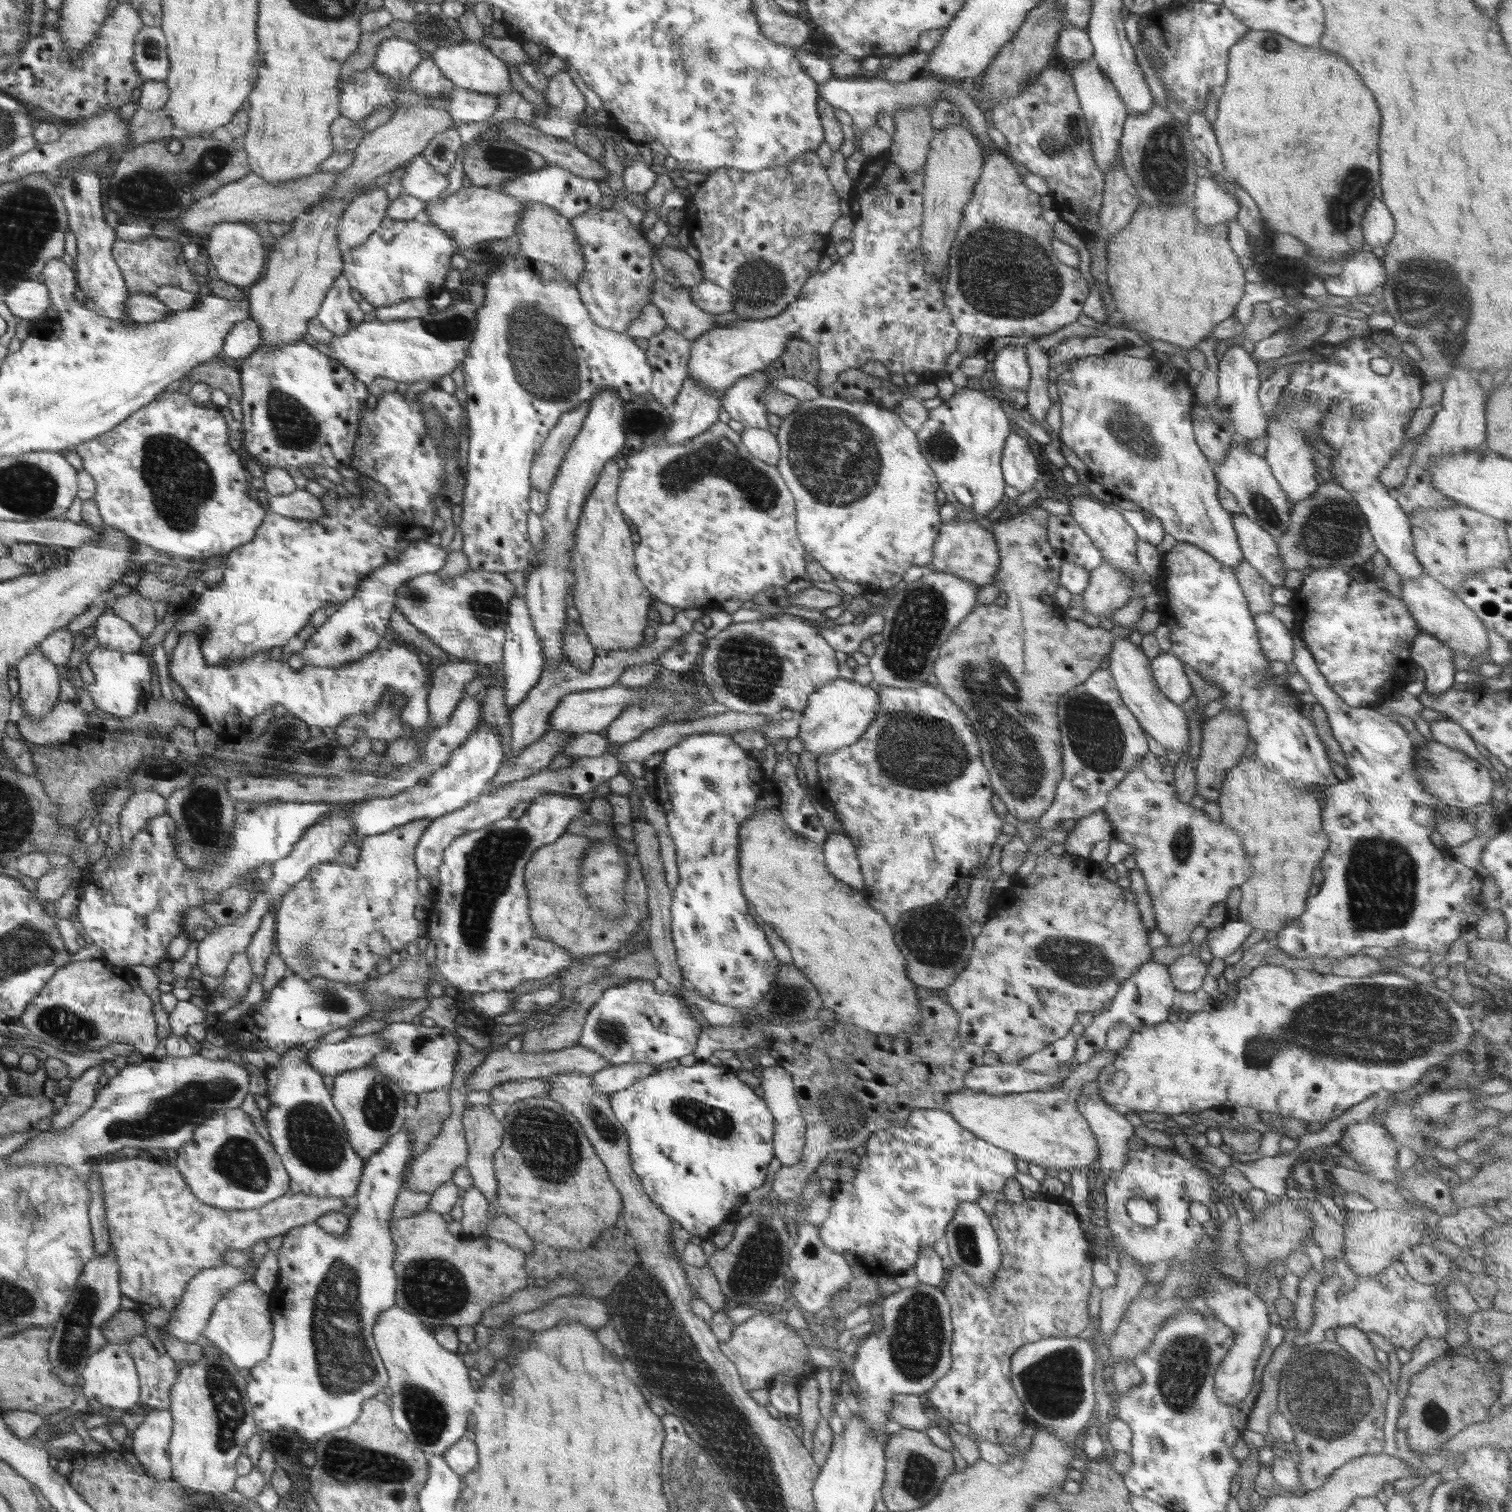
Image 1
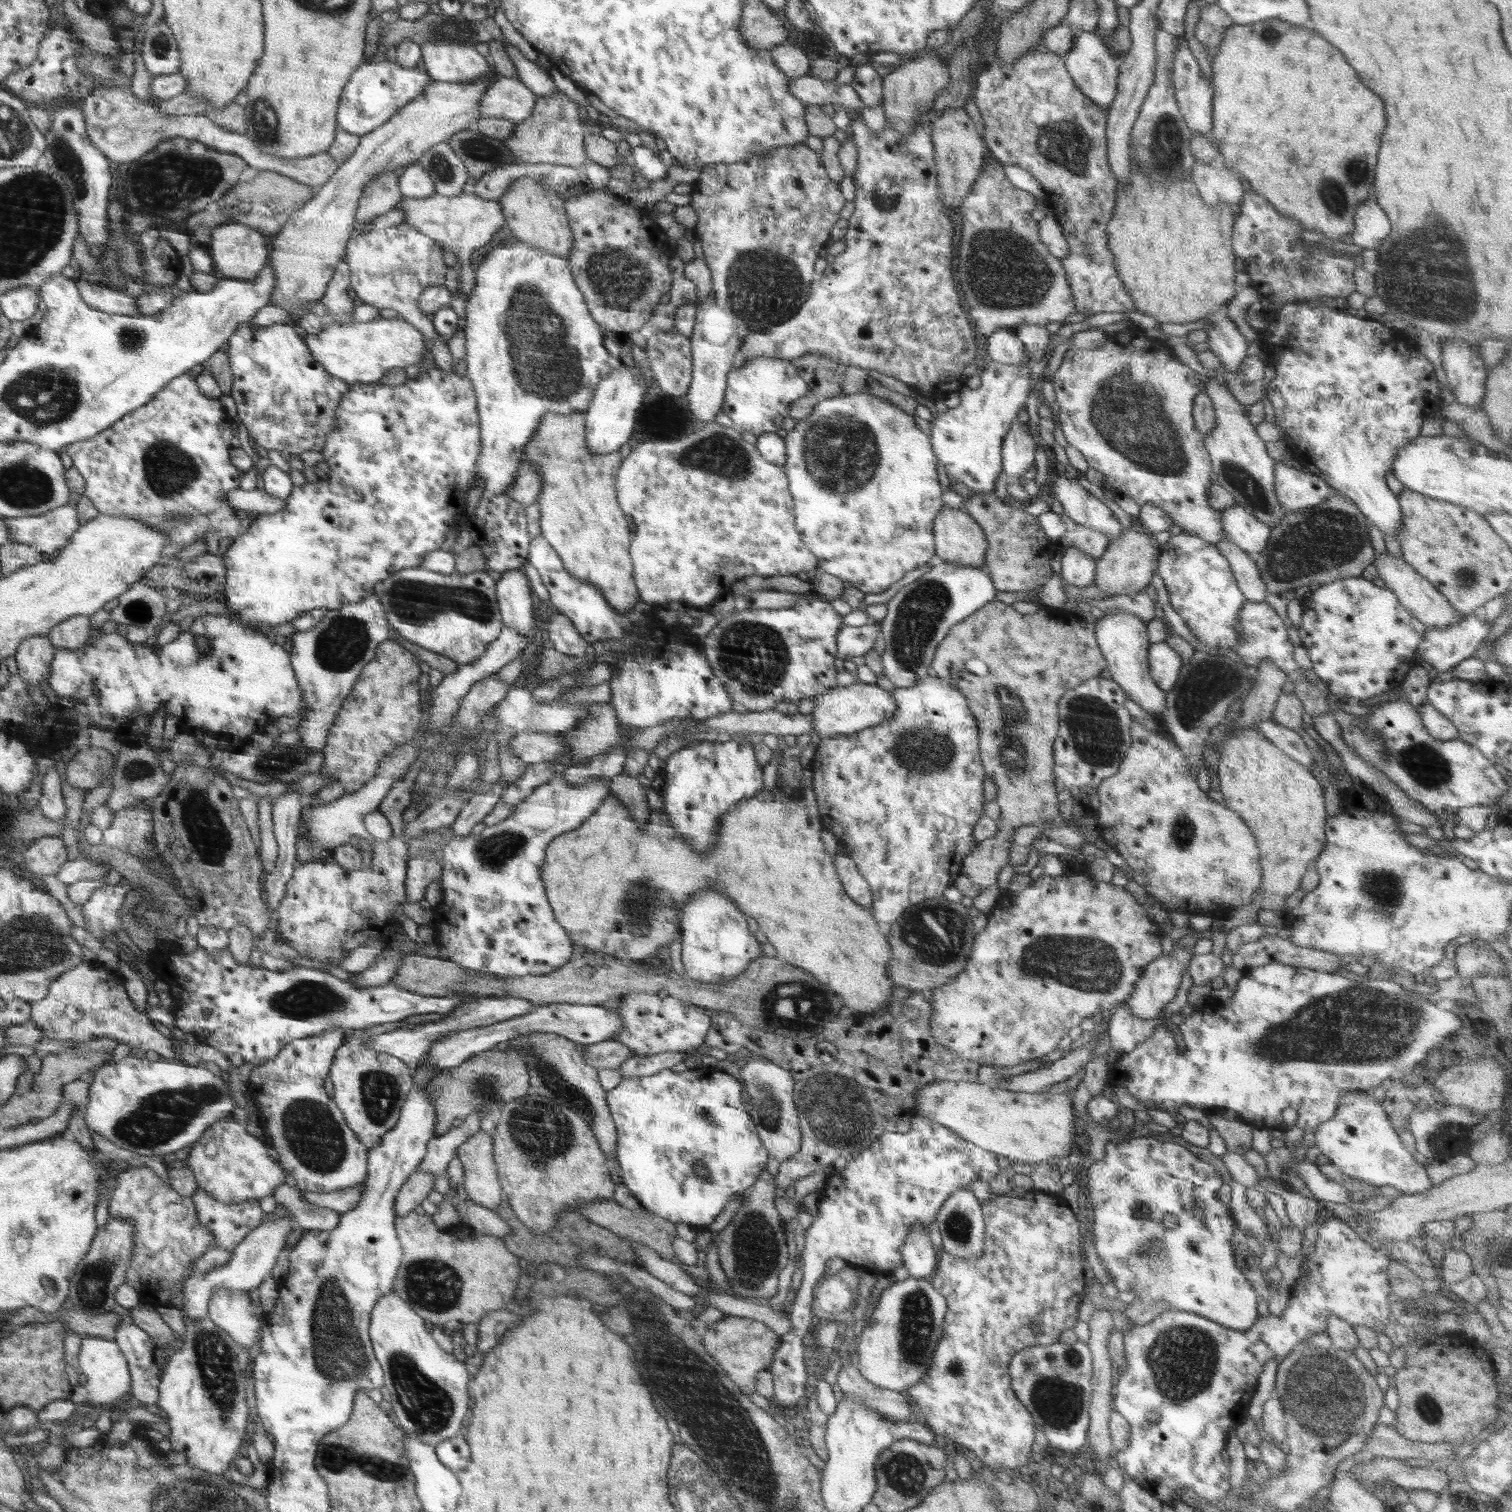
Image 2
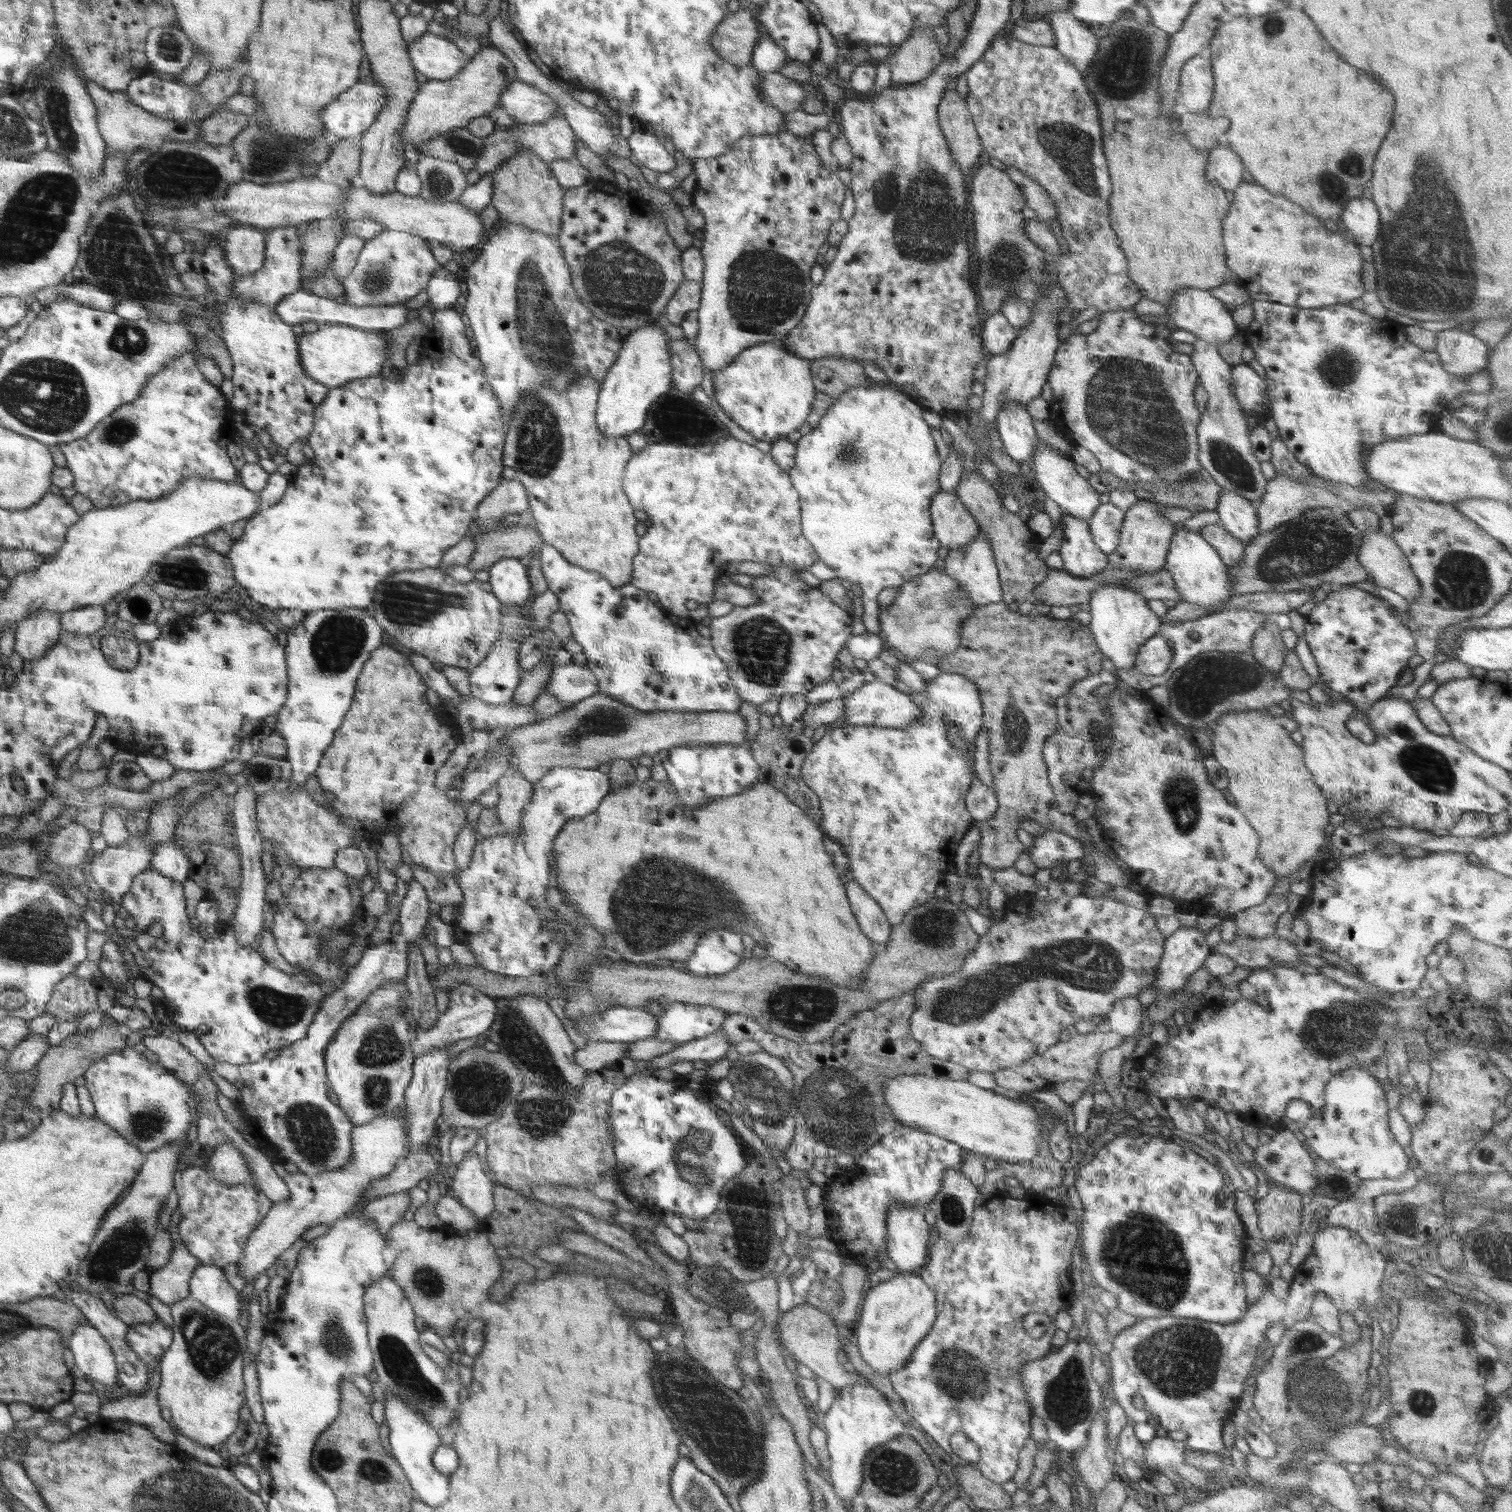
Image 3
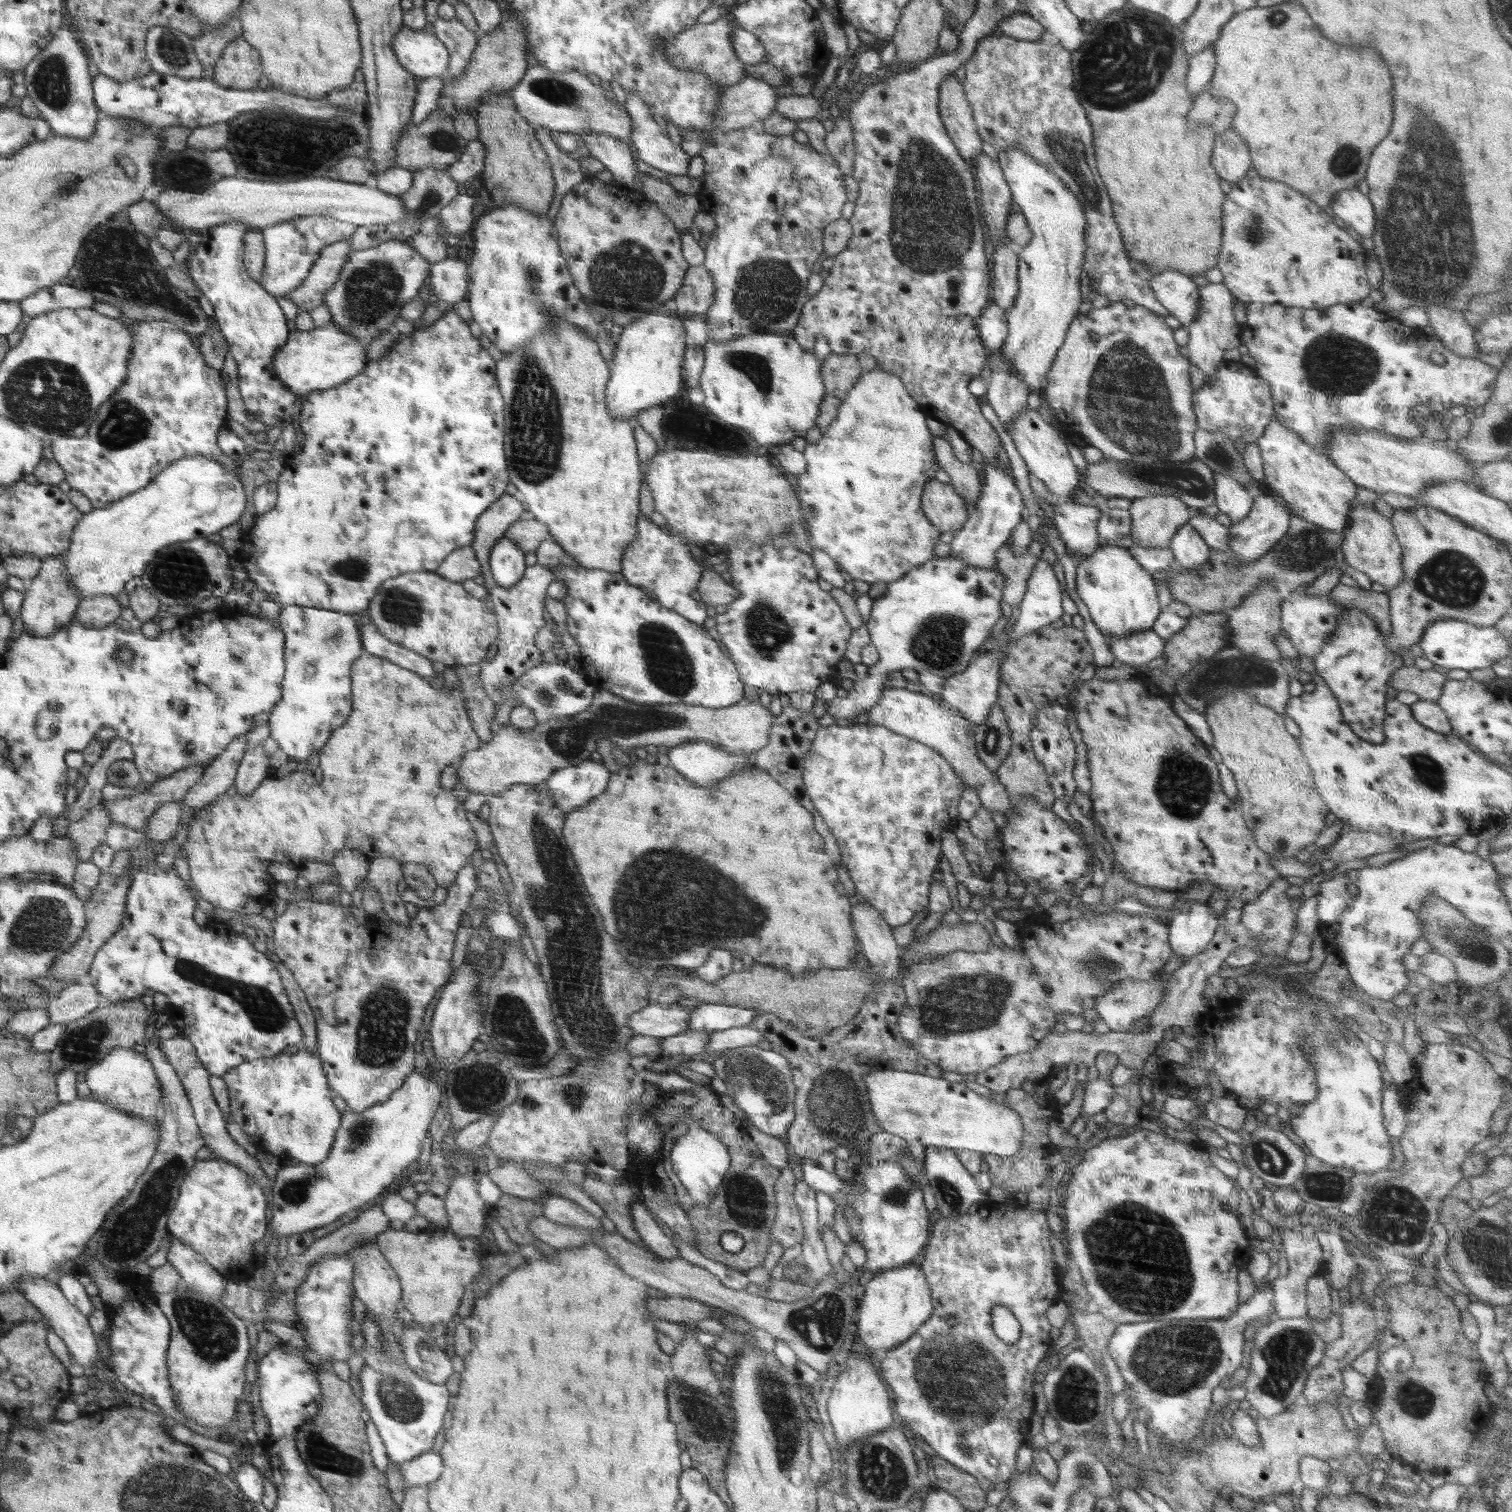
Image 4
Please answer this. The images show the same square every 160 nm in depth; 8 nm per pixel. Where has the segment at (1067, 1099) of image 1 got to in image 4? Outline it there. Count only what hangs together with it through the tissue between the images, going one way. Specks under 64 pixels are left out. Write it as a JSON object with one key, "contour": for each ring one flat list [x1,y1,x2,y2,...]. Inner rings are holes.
{"contour":[[883,1069,872,1071,864,1076,867,1097,881,1130,900,1136,907,1141,917,1140,925,1148,940,1147,952,1149,968,1149,981,1154,993,1154,1001,1157,1015,1155,1021,1146,1023,1124,1020,1115,1011,1108,990,1101,988,1098,973,1092,966,1084,948,1082,941,1078,932,1078,926,1074]]}

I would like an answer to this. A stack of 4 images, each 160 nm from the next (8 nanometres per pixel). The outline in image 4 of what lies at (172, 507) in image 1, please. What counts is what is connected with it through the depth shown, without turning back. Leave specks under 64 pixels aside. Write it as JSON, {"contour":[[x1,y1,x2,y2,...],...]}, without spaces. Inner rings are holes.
{"contour":[[138,321,132,328,132,372,128,384,118,388,118,394,100,405,100,416,92,432,84,436,65,436,49,442,54,461,64,470,66,482,90,499,93,509,106,508,109,504,140,491,164,472,172,463,190,456,214,458,224,470,236,474,236,462,224,455,218,445,219,430,228,427,224,380,212,369,198,352,188,333,182,332,172,321]]}

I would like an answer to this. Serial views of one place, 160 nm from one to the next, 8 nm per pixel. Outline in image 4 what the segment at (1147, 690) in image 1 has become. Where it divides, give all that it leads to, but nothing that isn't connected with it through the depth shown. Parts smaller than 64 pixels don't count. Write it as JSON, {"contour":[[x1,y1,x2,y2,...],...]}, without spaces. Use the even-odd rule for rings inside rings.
{"contour":[[1100,546,1076,566,1076,594,1088,607,1094,624,1106,640,1152,628,1161,613,1158,586,1155,578,1132,557,1128,548]]}

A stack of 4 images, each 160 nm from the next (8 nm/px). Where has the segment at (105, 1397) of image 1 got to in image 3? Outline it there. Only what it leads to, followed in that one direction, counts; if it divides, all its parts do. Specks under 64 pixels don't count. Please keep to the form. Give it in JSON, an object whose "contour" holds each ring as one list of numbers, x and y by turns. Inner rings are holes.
{"contour":[[89,1323,74,1328,68,1348,74,1356,76,1372,95,1385,116,1384,116,1354,99,1329]]}

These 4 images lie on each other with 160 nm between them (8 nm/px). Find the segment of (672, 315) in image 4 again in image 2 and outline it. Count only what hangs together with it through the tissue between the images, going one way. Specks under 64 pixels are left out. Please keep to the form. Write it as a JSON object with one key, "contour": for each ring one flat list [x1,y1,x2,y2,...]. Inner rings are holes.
{"contour":[[620,368,614,370,596,388,590,406,584,412,588,452,592,454,610,454,619,451,632,436,637,415,644,402,644,395,649,390,642,378,640,368]]}

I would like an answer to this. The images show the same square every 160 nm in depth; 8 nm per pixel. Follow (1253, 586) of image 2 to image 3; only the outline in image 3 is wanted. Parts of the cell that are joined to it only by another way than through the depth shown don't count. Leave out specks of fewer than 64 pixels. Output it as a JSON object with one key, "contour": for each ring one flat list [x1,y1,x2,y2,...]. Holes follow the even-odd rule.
{"contour":[[1220,524,1206,525,1199,529,1199,533,1218,551,1222,562,1228,568,1237,565,1244,557,1246,543,1234,538]]}

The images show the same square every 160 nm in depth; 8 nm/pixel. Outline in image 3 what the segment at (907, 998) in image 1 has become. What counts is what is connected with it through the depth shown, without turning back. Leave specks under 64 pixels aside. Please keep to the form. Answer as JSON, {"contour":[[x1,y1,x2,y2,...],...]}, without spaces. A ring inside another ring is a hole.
{"contour":[[652,778,647,781,636,779,631,785,611,789,596,812,582,818,572,819,555,837,552,856,554,860,560,860,558,864,554,862,557,884,560,880,560,888,566,890,566,898,572,904,572,908,591,922,592,928,602,936,604,945,618,952,626,962,634,964,656,965,669,960,686,961,695,954,695,947,704,932,724,926,740,934,748,934,750,938,756,940,758,947,766,948,769,959,784,964,790,970,804,972,815,977,824,977,833,983,846,986,848,992,857,992,862,988,861,984,865,977,863,970,868,968,872,958,879,951,874,947,874,943,868,937,864,937,860,931,845,891,845,885,840,882,834,870,832,858,824,850,823,831,820,826,814,824,807,813,788,800,783,792,771,784,760,781,752,783,746,787,744,792,736,796,712,800,698,808,684,806,676,794,675,786,670,781,665,783]]}

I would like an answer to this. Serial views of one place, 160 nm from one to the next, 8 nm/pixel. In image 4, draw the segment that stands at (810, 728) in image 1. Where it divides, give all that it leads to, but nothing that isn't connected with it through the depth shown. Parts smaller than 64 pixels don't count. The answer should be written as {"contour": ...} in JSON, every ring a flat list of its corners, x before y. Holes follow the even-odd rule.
{"contour":[[885,687,880,700,867,712,870,723,886,727,896,734,917,740,938,751,939,756,944,757,954,772,961,780,964,780,966,788,975,790,984,810,996,811,1006,817,1012,814,1013,804,1005,786,998,780,996,772,992,772,978,756,975,739,976,725,944,700,937,701,925,694,912,692,906,688],[971,725,974,725,972,730]]}

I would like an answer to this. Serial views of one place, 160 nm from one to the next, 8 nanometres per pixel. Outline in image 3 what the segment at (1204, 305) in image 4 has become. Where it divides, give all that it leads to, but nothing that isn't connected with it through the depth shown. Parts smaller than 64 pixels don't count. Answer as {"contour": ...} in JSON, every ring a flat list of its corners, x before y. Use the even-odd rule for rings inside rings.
{"contour":[[1198,339,1193,346,1194,351,1190,354,1190,359,1198,373,1199,384,1206,390,1209,397,1197,426,1197,441,1200,448,1198,461,1223,489,1240,493,1246,500,1257,506,1261,496,1264,496,1268,479,1262,474,1261,463,1254,457,1254,451,1251,448,1246,416,1234,395,1232,367,1221,358,1218,353,1219,348,1214,344,1206,344]]}

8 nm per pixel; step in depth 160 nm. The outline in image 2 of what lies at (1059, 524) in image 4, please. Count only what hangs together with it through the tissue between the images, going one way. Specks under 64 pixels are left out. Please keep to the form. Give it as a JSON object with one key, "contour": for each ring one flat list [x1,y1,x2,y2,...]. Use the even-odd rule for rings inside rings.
{"contour":[[1068,547,1061,559,1061,575,1068,585,1085,587,1095,582,1097,560,1076,547]]}

